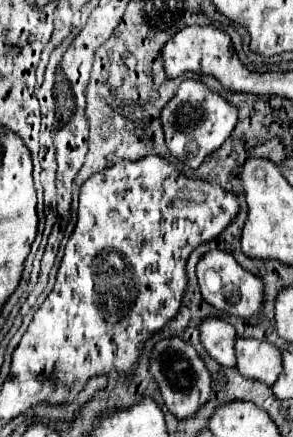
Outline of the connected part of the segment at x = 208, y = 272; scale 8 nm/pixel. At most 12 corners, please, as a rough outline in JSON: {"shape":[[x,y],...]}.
{"shape":[[221,250],[197,264],[203,300],[249,318],[263,282]]}

